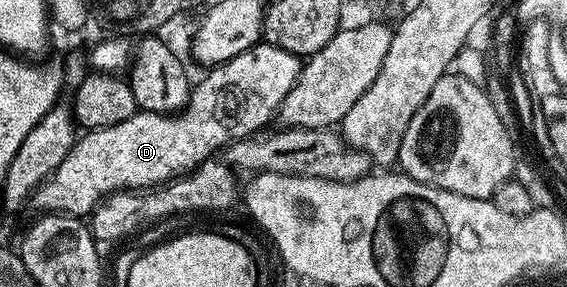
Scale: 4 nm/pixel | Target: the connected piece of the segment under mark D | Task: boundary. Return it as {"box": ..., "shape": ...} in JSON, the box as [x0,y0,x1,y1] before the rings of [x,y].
{"box":[31,41,301,217],"shape":[[[261,41],[255,47],[238,53],[238,57],[229,63],[220,63],[211,68],[205,74],[208,76],[193,86],[192,96],[181,111],[163,115],[137,110],[135,115],[126,117],[126,121],[118,121],[118,125],[97,131],[85,130],[77,138],[70,153],[66,153],[66,161],[62,161],[62,165],[58,165],[51,177],[33,193],[31,206],[36,206],[40,213],[88,217],[105,197],[115,191],[143,191],[187,175],[207,159],[213,158],[221,149],[228,147],[233,140],[244,139],[267,128],[267,123],[277,118],[282,101],[286,101],[286,93],[294,89],[294,81],[300,75],[301,66],[301,56],[276,47],[273,43]]]}

